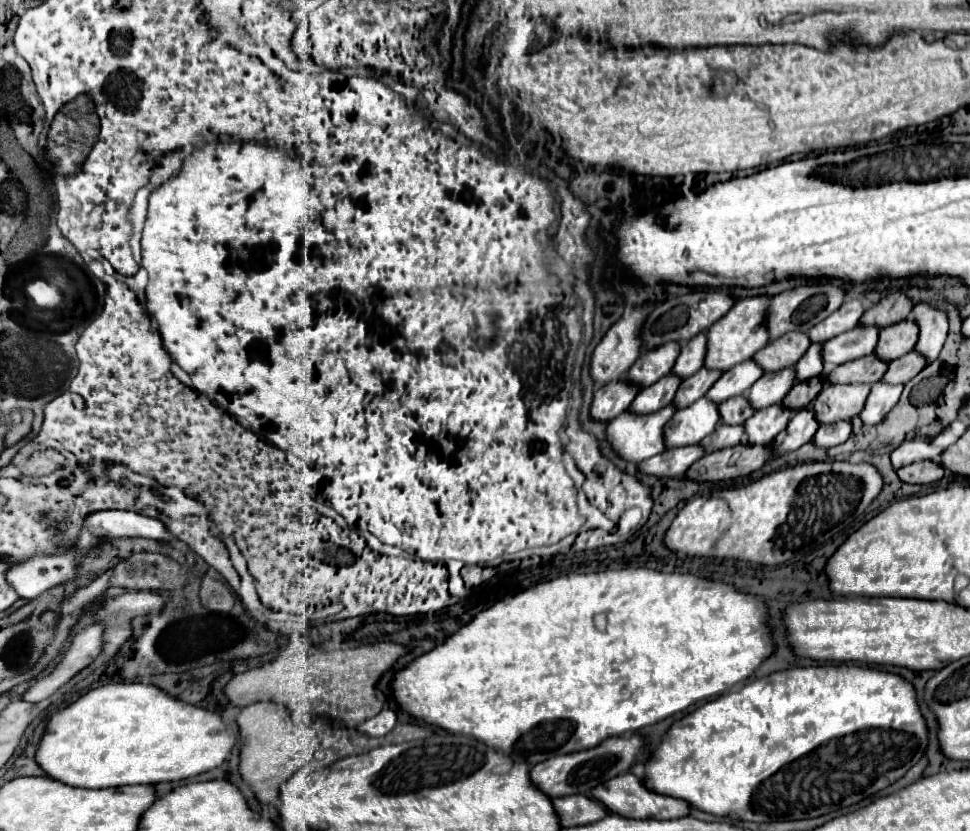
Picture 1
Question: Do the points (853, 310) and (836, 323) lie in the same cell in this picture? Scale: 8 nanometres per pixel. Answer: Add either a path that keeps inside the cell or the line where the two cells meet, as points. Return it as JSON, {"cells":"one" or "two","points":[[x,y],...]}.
{"cells":"one","points":[[846,320]]}

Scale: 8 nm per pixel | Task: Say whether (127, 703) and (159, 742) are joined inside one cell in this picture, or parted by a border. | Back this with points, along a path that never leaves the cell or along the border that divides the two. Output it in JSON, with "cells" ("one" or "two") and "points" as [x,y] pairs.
{"cells":"one","points":[[145,721]]}

